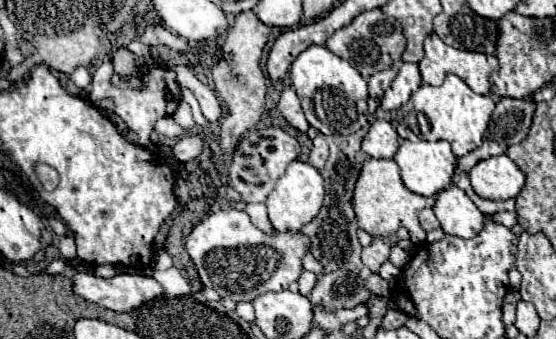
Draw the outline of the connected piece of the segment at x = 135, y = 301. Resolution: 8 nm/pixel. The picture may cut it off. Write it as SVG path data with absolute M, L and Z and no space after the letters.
M75 272L73 290L77 296L115 312L131 312L165 294L157 280L139 274L117 274L115 278L105 280L95 274Z

